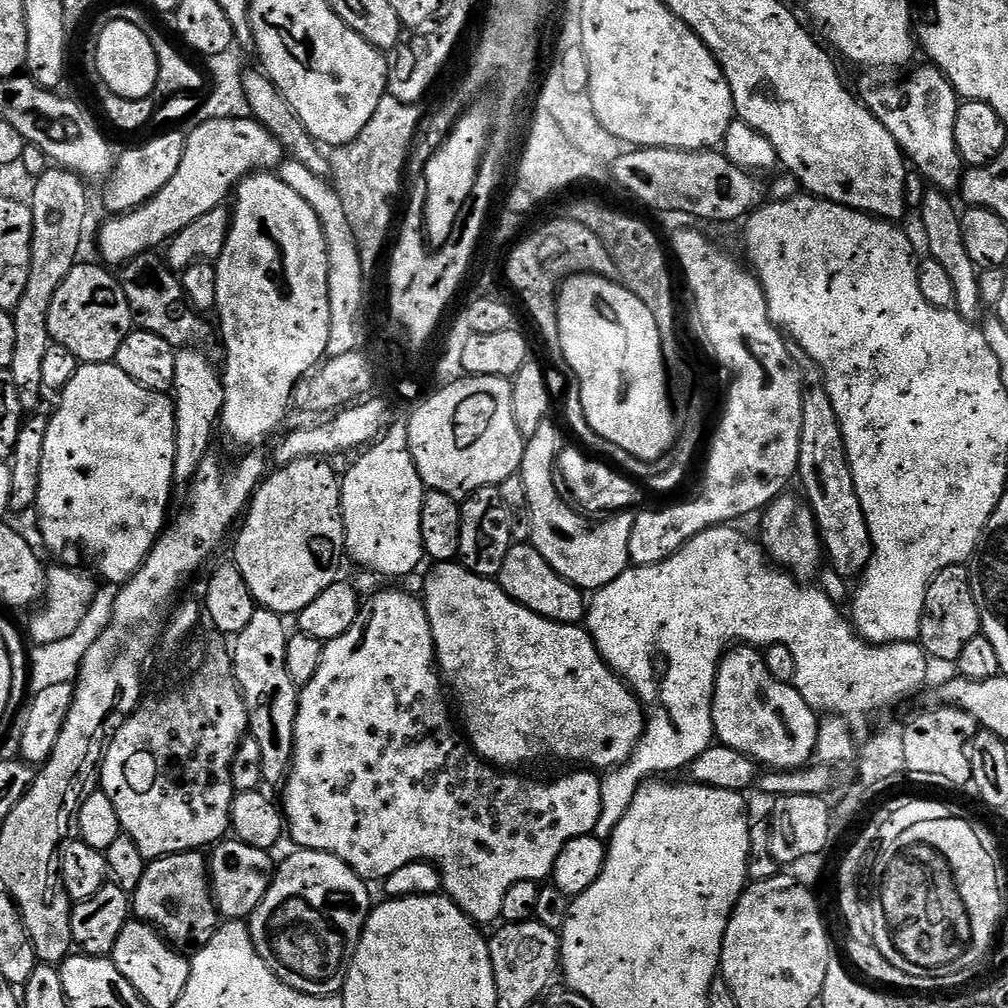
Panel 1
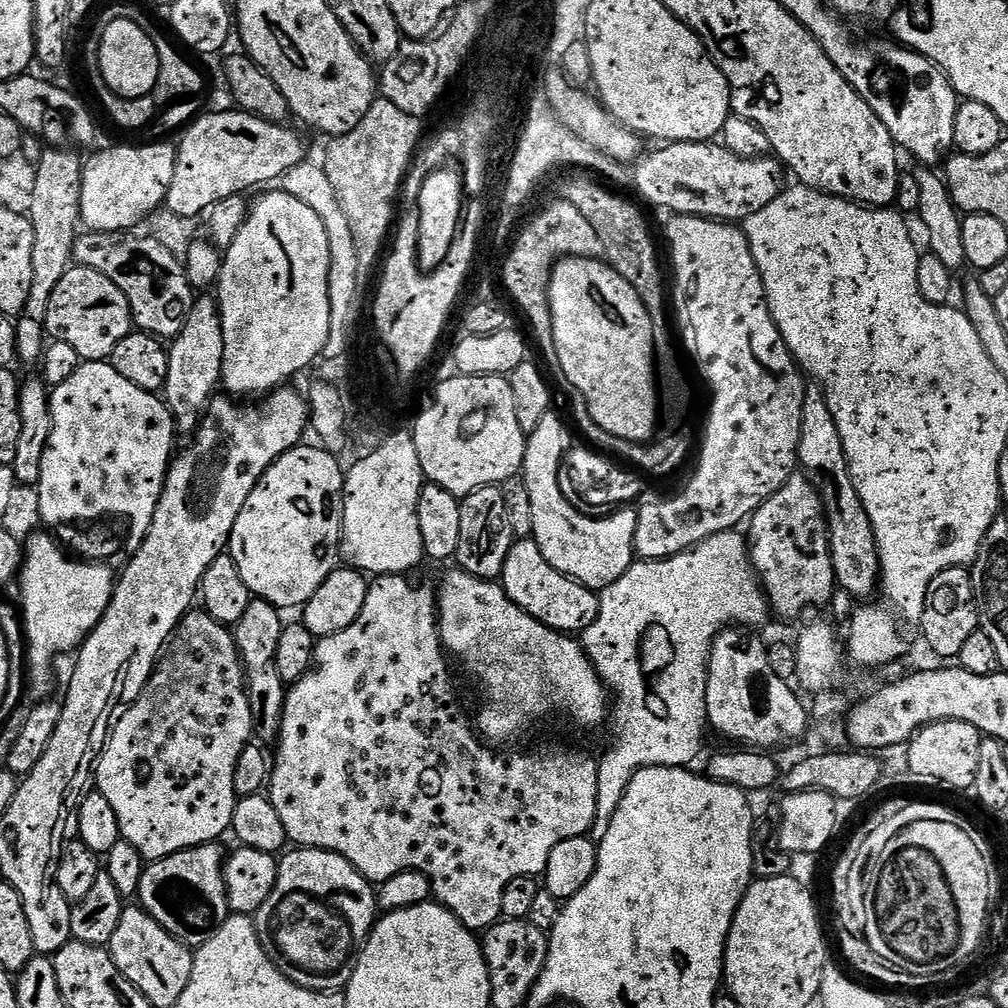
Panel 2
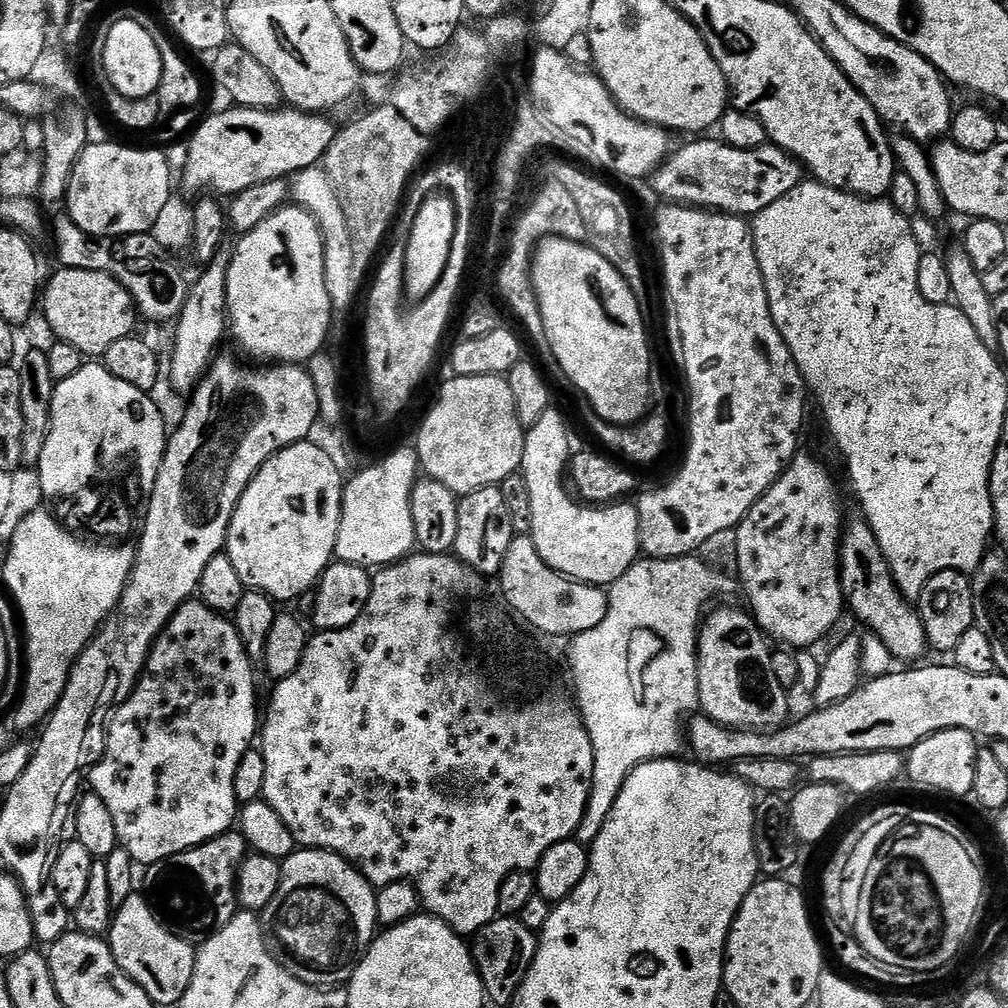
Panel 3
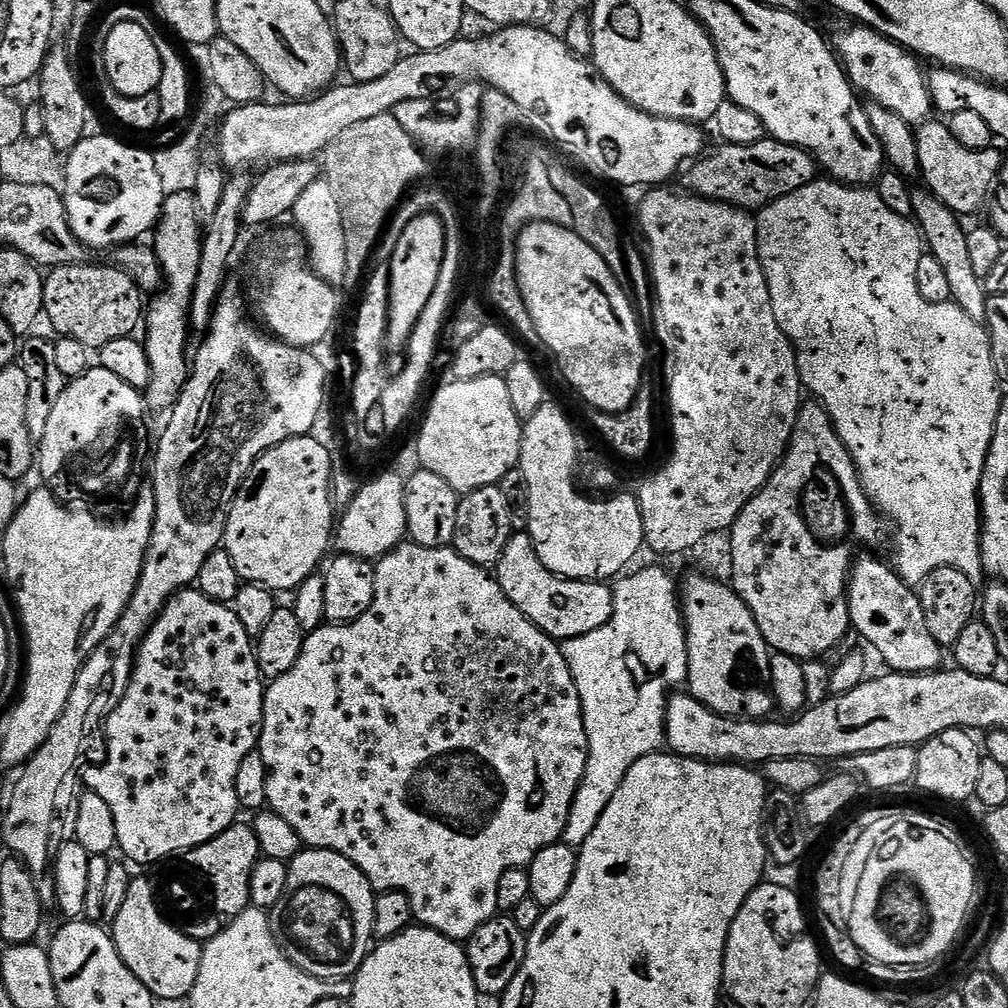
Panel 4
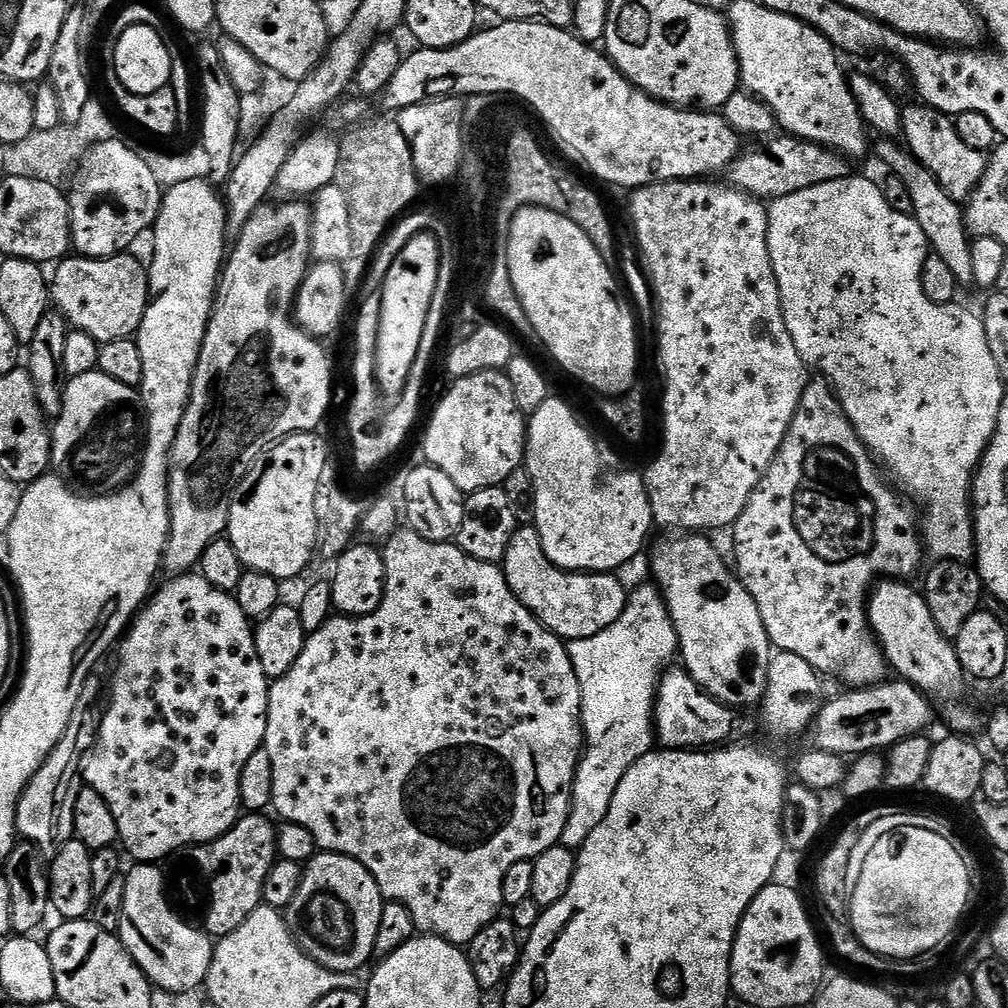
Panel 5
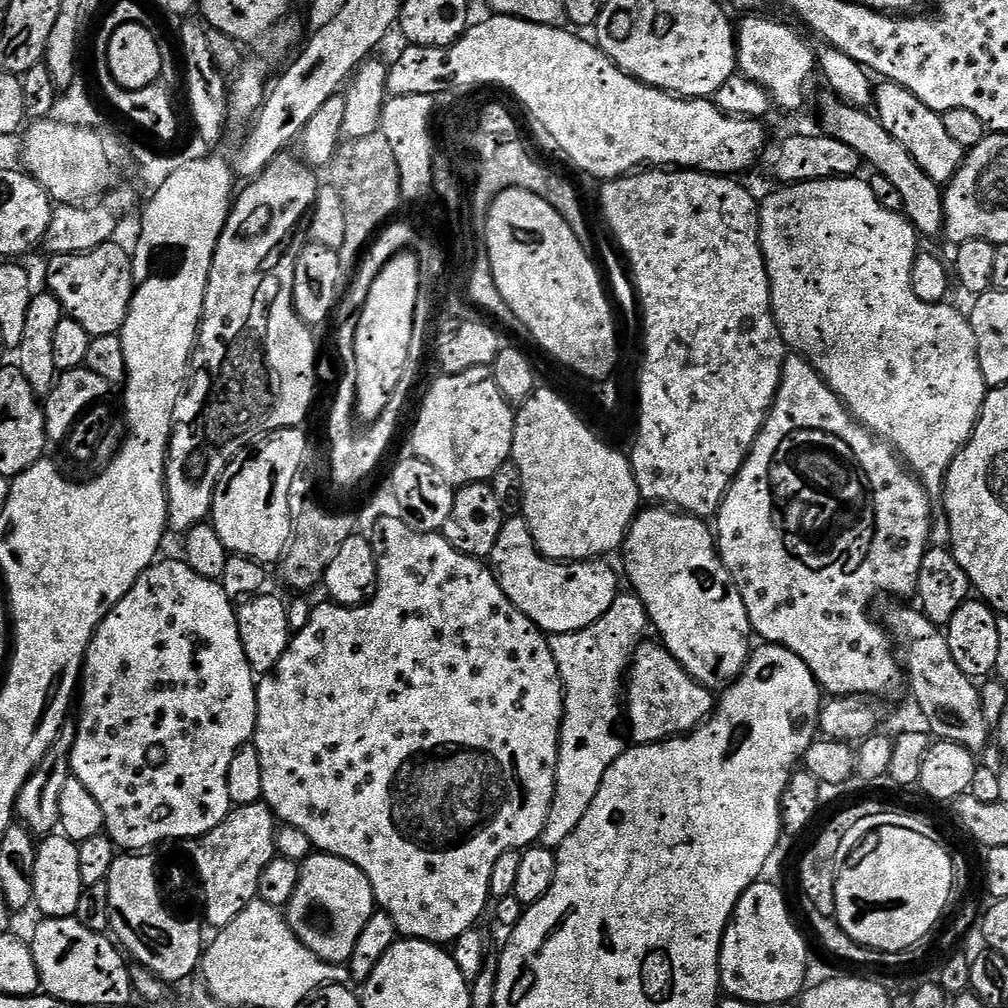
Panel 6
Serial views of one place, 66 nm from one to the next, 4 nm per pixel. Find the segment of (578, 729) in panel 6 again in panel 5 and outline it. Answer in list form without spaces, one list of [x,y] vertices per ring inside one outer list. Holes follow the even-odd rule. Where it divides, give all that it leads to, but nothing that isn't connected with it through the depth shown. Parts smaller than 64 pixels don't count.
[[[655,586],[649,588],[632,588],[628,597],[628,604],[622,610],[622,614],[618,618],[618,622],[614,622],[614,626],[610,626],[606,630],[602,630],[598,634],[594,634],[594,638],[582,638],[581,640],[571,641],[567,645],[570,662],[574,668],[574,674],[578,678],[578,686],[580,687],[580,727],[584,733],[584,742],[580,754],[580,760],[576,764],[576,776],[572,779],[571,803],[568,809],[568,821],[564,824],[564,832],[560,835],[560,844],[563,847],[573,850],[579,849],[584,844],[589,833],[592,832],[594,826],[600,824],[608,806],[613,798],[613,792],[618,788],[618,782],[622,780],[626,774],[626,770],[630,770],[630,766],[634,766],[634,762],[638,762],[638,758],[642,758],[646,753],[653,751],[654,748],[654,705],[656,702],[656,685],[661,674],[673,663],[674,657],[678,652],[676,642],[676,631],[672,625],[672,619],[668,616],[668,608],[664,604],[664,598],[660,595],[660,589]]]

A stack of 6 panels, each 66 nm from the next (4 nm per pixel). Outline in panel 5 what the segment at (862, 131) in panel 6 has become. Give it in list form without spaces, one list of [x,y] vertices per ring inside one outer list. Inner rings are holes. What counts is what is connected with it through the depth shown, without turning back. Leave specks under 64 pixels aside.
[[[892,138],[881,139],[879,143],[877,148],[875,145],[874,156],[876,152],[877,158],[885,164],[885,169],[902,178],[902,183],[906,185],[906,190],[914,202],[911,215],[918,222],[918,226],[922,226],[922,234],[926,234],[929,249],[938,258],[942,258],[946,266],[950,266],[957,285],[975,285],[974,268],[970,259],[970,233],[964,222],[964,208],[953,196],[946,194],[942,186],[938,186],[934,174],[930,174],[930,170],[926,170],[926,166],[922,166],[922,162],[918,162],[907,147],[901,146]]]

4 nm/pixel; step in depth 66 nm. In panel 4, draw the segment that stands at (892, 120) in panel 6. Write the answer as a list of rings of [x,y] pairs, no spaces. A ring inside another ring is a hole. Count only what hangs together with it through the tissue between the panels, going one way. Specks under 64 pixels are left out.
[[[929,118],[915,129],[920,176],[928,183],[925,184],[927,191],[938,197],[951,212],[967,218],[984,203],[989,203],[988,195],[991,194],[992,187],[993,192],[997,187],[1002,161],[995,147],[975,152],[962,146],[962,142],[958,142],[958,138],[950,134],[947,123],[943,119],[936,119],[940,118]]]

